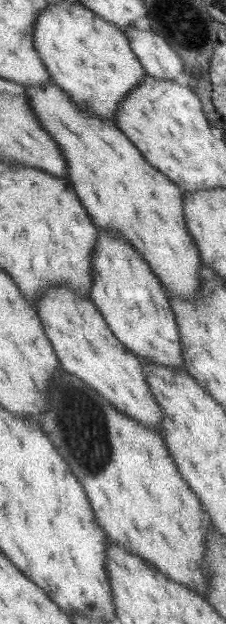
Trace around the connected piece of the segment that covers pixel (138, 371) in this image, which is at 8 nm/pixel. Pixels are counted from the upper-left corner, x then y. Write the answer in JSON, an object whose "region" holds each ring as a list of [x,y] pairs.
{"region":[[[48,289],[48,293],[44,297],[40,297],[36,301],[36,313],[40,317],[43,332],[46,333],[48,341],[54,350],[54,355],[59,361],[60,367],[78,377],[80,381],[84,381],[106,404],[109,404],[119,413],[125,414],[129,419],[136,421],[140,426],[144,426],[154,433],[160,434],[162,411],[158,403],[154,401],[152,393],[147,387],[144,374],[142,374],[142,365],[140,359],[135,354],[130,353],[128,349],[122,345],[108,329],[100,312],[95,305],[82,297],[78,297],[78,293],[72,293],[68,289]]]}

